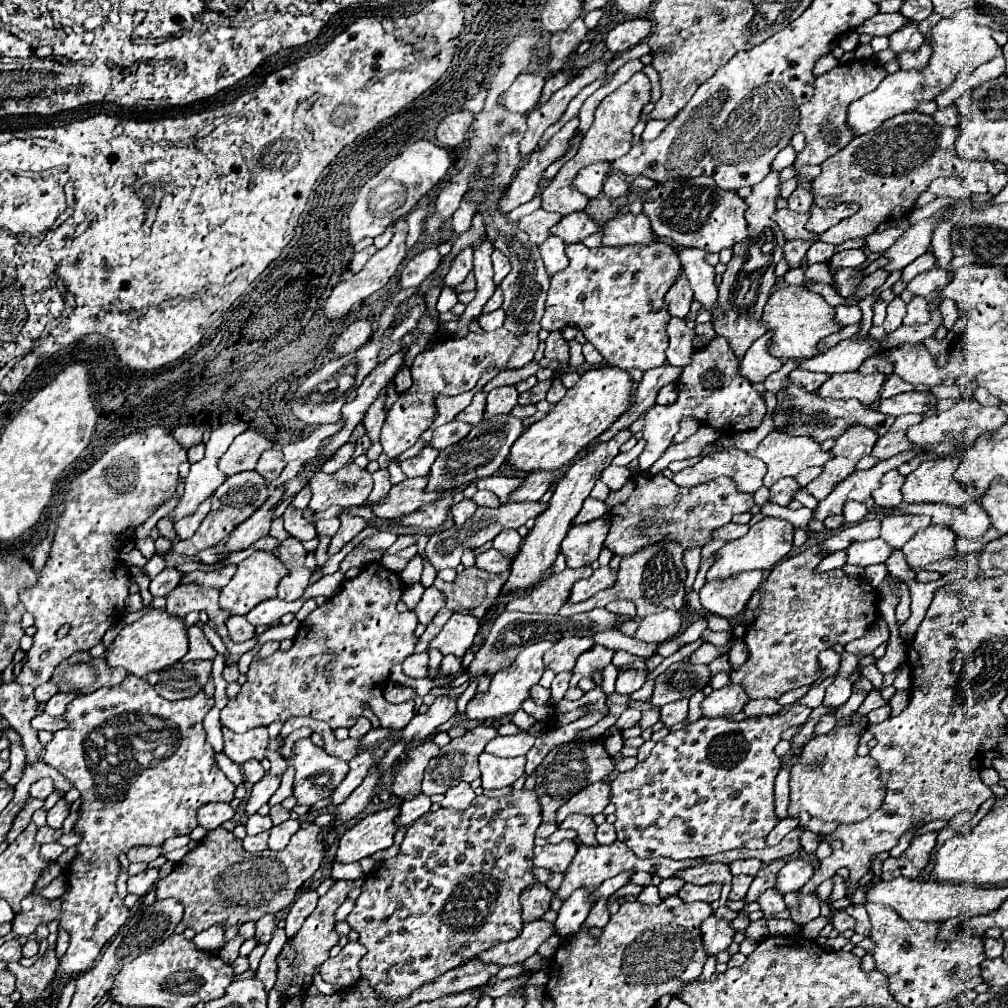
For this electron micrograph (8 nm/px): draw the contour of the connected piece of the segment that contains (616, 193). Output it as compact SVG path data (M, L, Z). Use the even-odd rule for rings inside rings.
M613 172L607 176L605 180L605 186L603 186L603 192L609 196L609 198L621 198L621 196L627 196L631 190L631 184L619 174L619 172Z

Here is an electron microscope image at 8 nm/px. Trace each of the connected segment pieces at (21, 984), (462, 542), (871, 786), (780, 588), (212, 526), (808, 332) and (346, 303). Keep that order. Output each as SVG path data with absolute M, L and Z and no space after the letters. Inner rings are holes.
M47 950L33 966L25 968L21 964L9 964L9 970L15 974L15 990L21 994L19 1004L27 1004L39 998L39 994L47 988L47 984L53 980L53 974L57 970L57 956L55 950Z
M519 502L519 504L501 504L499 508L477 508L475 514L463 526L453 526L447 530L433 532L425 546L425 558L433 564L433 568L439 568L439 570L449 566L459 566L465 548L477 550L487 540L493 540L503 528L519 528L529 518L537 518L545 508L547 504L541 504L541 502Z
M853 714L851 724L837 726L829 734L817 736L805 744L799 762L791 768L791 794L789 794L789 814L809 812L813 818L823 822L851 824L867 818L883 802L883 786L877 770L877 762L869 756L857 754L857 744L861 732L867 728L867 716Z
M811 546L777 562L767 576L761 614L745 634L749 662L731 676L731 682L743 686L749 698L777 698L781 692L813 684L821 676L819 652L863 638L873 618L879 618L877 592L871 582L847 576L843 570L815 572L821 558Z
M239 472L237 476L229 476L213 492L213 496L211 496L211 512L205 516L205 520L201 522L201 526L197 528L197 532L189 540L177 540L172 545L169 554L167 554L167 567L175 567L191 561L197 556L199 550L211 548L211 546L219 544L221 540L225 540L235 526L239 526L241 522L245 522L259 506L263 506L263 502L267 500L267 496L269 496L269 490L267 490L265 478L259 476L257 472Z
M781 286L777 288L763 310L763 316L759 318L759 324L765 326L771 332L769 338L769 352L777 358L811 358L817 354L815 346L821 338L841 330L841 326L833 320L833 306L829 306L823 296L803 288L803 286Z
M401 218L401 220L397 220L397 222L393 224L393 228L395 228L395 234L393 234L391 242L389 242L385 248L381 248L381 250L365 264L365 268L363 268L359 274L355 274L355 276L353 276L351 280L347 280L347 282L339 282L339 284L333 288L333 292L329 294L329 298L327 298L325 304L323 304L323 314L327 316L327 320L343 318L355 302L361 302L361 300L365 300L367 296L371 296L373 292L377 292L379 288L383 288L383 286L389 282L389 278L395 274L397 266L401 264L401 260L403 260L405 254L407 254L407 250L405 250L407 222Z

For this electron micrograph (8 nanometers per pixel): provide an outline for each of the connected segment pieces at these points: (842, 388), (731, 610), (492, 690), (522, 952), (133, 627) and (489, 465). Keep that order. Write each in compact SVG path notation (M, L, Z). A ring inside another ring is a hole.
M847 372L835 374L827 382L821 384L819 396L823 398L857 398L863 404L873 404L879 398L881 386L885 382L885 374L861 374L861 372Z
M751 570L737 574L735 578L729 580L705 582L705 586L699 592L703 610L723 618L735 618L737 614L743 612L745 604L759 588L761 580L763 580L763 572Z
M537 642L537 644L529 644L525 646L517 660L507 668L507 670L499 670L493 678L491 678L491 684L489 684L489 690L487 692L479 692L475 694L469 704L467 704L467 718L471 720L491 720L495 716L507 716L507 714L515 714L521 704L529 698L529 690L531 686L535 686L539 680L541 680L541 674L545 672L545 664L543 664L543 654L545 650L549 650L553 646L553 642Z
M547 920L529 922L529 924L523 926L521 934L513 942L503 942L503 944L493 946L491 950L483 952L479 956L479 960L495 962L495 964L501 964L501 966L525 962L553 934L555 934L555 926L551 922L547 922Z
M149 612L141 620L125 626L119 636L113 640L113 644L105 652L105 660L109 666L125 668L129 674L135 674L143 678L149 672L157 672L165 666L175 664L187 654L187 628L183 624L183 618L169 616L167 612Z
M499 414L495 418L475 424L467 434L467 438L463 438L463 442L457 442L455 446L447 446L445 450L439 452L437 460L431 466L427 490L437 490L437 488L451 490L451 488L467 486L477 478L491 476L507 460L509 448L519 438L523 428L525 428L523 422L511 414Z

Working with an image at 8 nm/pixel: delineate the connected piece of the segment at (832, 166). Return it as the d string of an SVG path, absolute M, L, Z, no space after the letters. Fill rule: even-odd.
M905 112L891 122L883 122L879 130L853 138L843 150L821 164L821 174L813 180L817 204L827 206L831 200L857 202L859 212L841 221L823 234L823 242L841 244L873 232L879 222L907 216L913 200L939 176L965 176L971 168L969 160L955 154L957 128L939 126L933 116L921 112Z

